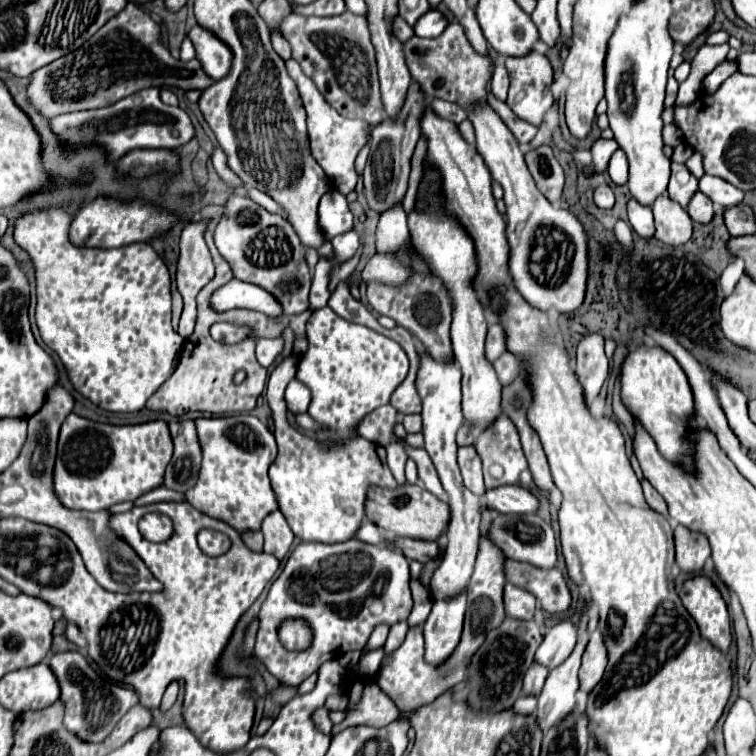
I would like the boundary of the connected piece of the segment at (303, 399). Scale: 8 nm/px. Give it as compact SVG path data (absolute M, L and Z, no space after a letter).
M292 380L286 388L286 396L290 400L290 410L296 414L296 412L306 412L308 408L308 402L310 402L310 394L308 394L308 388L302 384L302 382L296 382Z

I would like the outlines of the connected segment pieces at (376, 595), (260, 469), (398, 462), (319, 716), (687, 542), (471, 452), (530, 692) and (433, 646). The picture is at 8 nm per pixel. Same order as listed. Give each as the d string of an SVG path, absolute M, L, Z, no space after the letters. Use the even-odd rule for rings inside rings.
M346 540L340 544L320 544L320 542L302 542L290 554L282 574L274 580L270 594L260 610L260 630L254 648L254 656L266 666L266 670L276 676L282 684L298 686L312 672L316 672L326 660L334 660L348 650L362 650L368 642L372 630L378 624L396 624L408 618L412 610L412 594L410 594L410 572L408 560L400 550L366 544L362 540ZM284 618L304 618L312 626L314 640L312 646L304 652L288 652L282 648L276 636L276 628Z
M238 414L238 416L224 416L224 418L198 418L196 432L202 448L202 464L200 464L200 474L196 484L186 492L186 500L200 512L228 522L238 532L260 530L264 516L274 512L278 502L268 480L268 466L276 458L274 434L266 426L262 426L262 422L252 414Z
M392 444L392 446L386 446L386 452L388 452L388 466L398 482L398 486L404 486L406 484L406 476L404 476L404 462L408 460L408 456L404 454L402 446L400 444Z
M326 708L316 710L314 724L316 724L316 728L318 728L322 734L332 736L332 728L334 728L334 724L332 724L332 720L330 720L330 716L328 716L328 710L326 710Z
M674 526L676 540L676 564L684 574L698 574L710 556L708 540L684 526Z
M474 446L458 448L458 466L460 466L464 486L472 494L482 498L486 494L486 486L484 486L484 480L482 480L482 464L480 464L480 458L478 458Z
M532 664L532 668L524 676L524 694L526 696L540 696L540 690L544 686L546 676L548 676L548 670L544 666Z
M466 594L456 602L434 602L428 620L424 622L424 660L430 666L444 664L456 650L462 634L466 612Z

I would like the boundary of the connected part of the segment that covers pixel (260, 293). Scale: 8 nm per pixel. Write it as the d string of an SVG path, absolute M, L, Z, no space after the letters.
M232 280L224 284L216 294L212 296L212 308L214 310L230 310L230 308L244 308L258 310L270 318L282 316L282 306L272 294L256 284Z

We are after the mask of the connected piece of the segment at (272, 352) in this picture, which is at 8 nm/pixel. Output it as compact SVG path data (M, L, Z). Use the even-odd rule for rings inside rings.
M280 337L274 339L260 338L256 342L256 359L264 368L268 368L274 362L274 358L280 354L280 350L282 350Z

